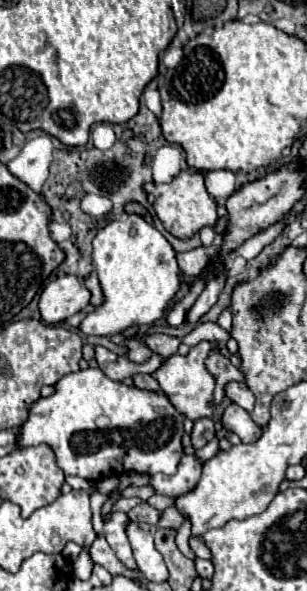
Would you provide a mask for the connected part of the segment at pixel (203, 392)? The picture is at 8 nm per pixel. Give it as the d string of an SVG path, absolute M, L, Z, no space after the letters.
M202 340L198 342L196 346L190 348L190 352L186 356L180 356L180 354L172 354L170 358L166 358L160 368L152 374L152 378L158 380L162 392L168 396L168 400L172 402L172 406L184 414L186 418L190 420L198 420L198 418L204 418L204 416L212 416L214 412L214 406L212 406L212 398L214 398L214 386L216 386L216 378L208 372L206 368L206 358L208 358L208 352L212 350L218 350L222 356L230 358L230 352L228 348L222 344L222 342L208 342L208 340Z

